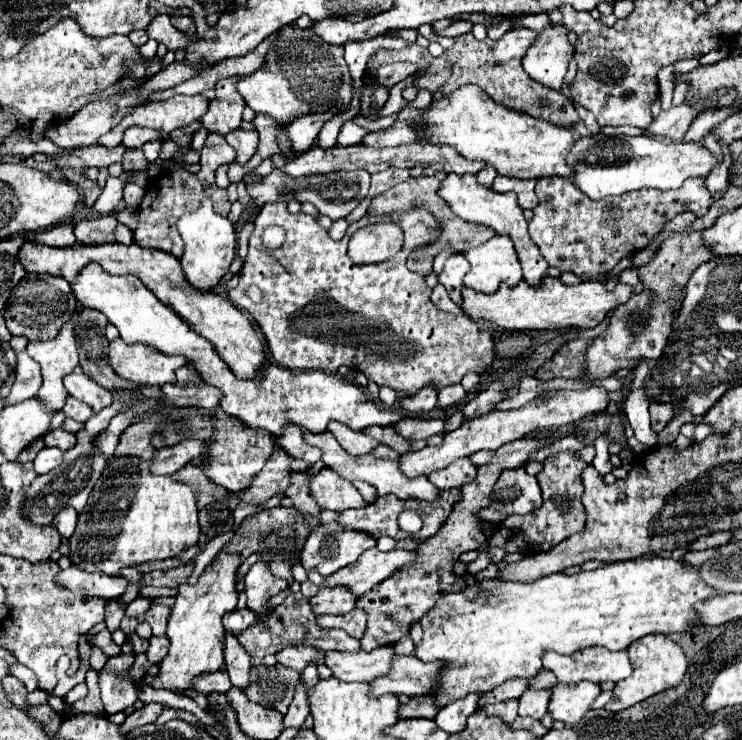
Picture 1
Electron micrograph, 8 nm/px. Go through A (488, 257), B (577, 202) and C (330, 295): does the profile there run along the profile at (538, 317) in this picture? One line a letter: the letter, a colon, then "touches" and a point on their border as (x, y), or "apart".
A: touches (494, 290)
B: touches (595, 278)
C: touches (470, 316)

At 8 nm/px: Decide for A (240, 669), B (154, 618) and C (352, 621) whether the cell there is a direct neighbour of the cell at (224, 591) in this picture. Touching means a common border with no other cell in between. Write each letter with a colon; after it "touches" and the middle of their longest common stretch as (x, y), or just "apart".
A: touches (223, 648)
B: touches (167, 620)
C: apart

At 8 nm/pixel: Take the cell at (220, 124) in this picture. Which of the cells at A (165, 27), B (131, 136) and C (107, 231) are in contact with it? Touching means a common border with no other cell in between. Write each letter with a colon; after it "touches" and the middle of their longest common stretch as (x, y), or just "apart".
A: apart
B: apart
C: apart

